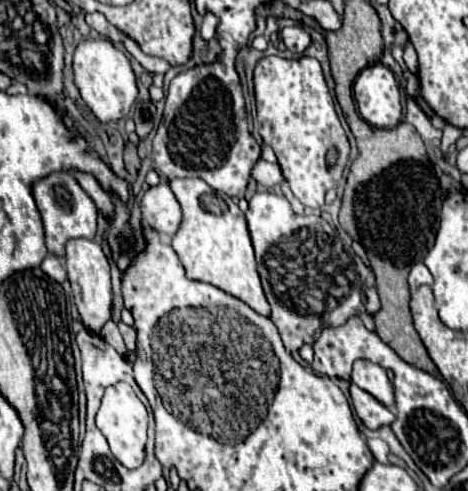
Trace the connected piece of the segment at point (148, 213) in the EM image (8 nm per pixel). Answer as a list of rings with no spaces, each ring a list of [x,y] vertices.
[[[168,184],[148,188],[140,200],[140,210],[144,222],[158,232],[160,239],[171,240],[176,234],[182,220],[182,210]]]

